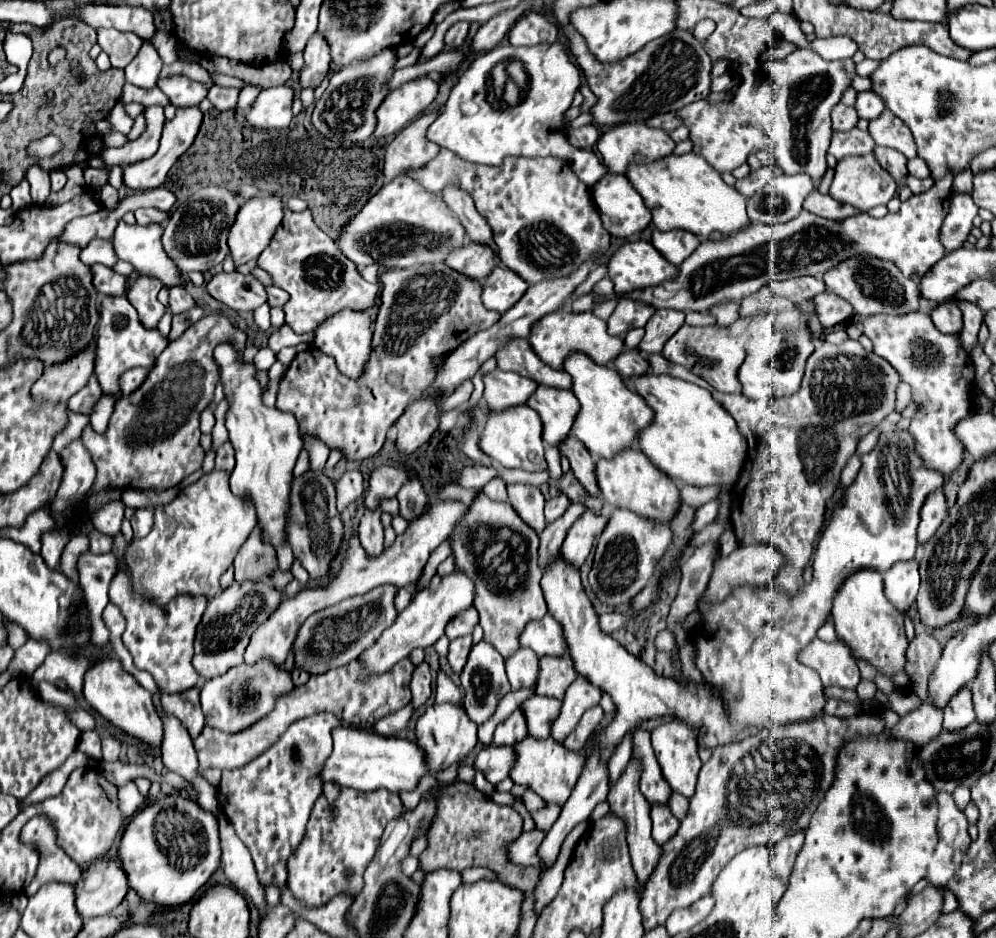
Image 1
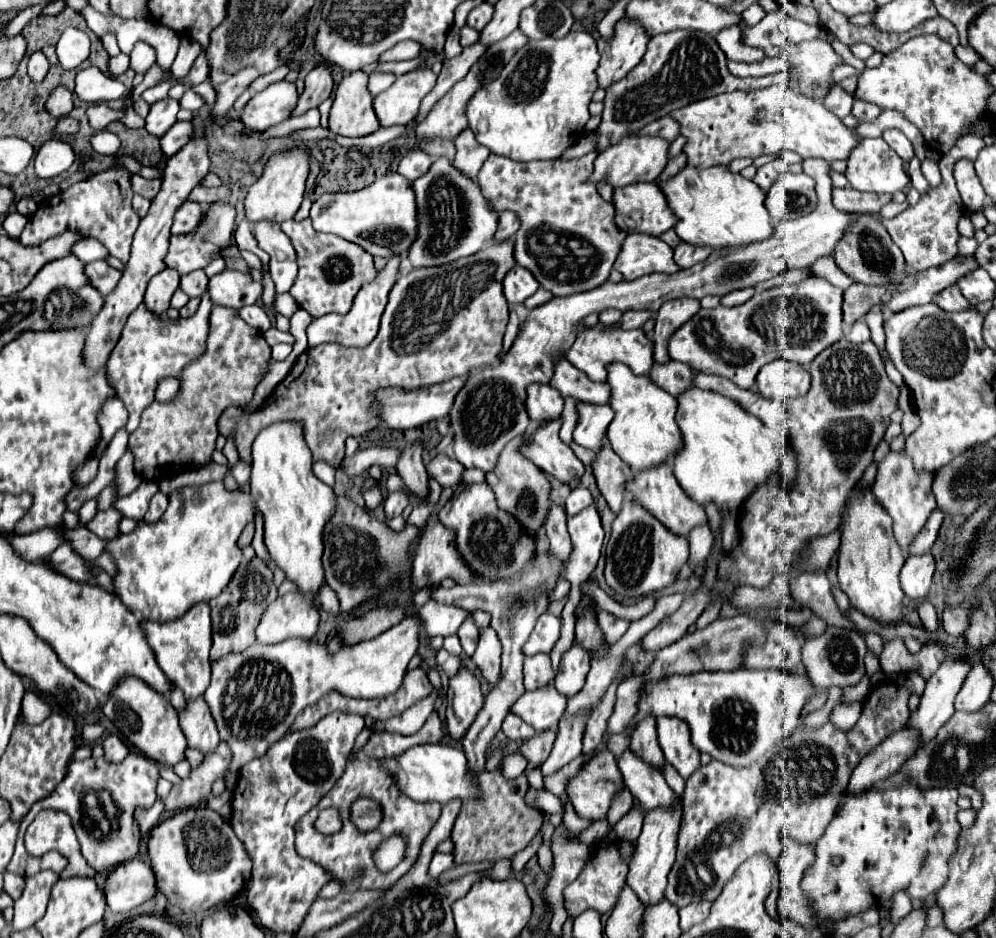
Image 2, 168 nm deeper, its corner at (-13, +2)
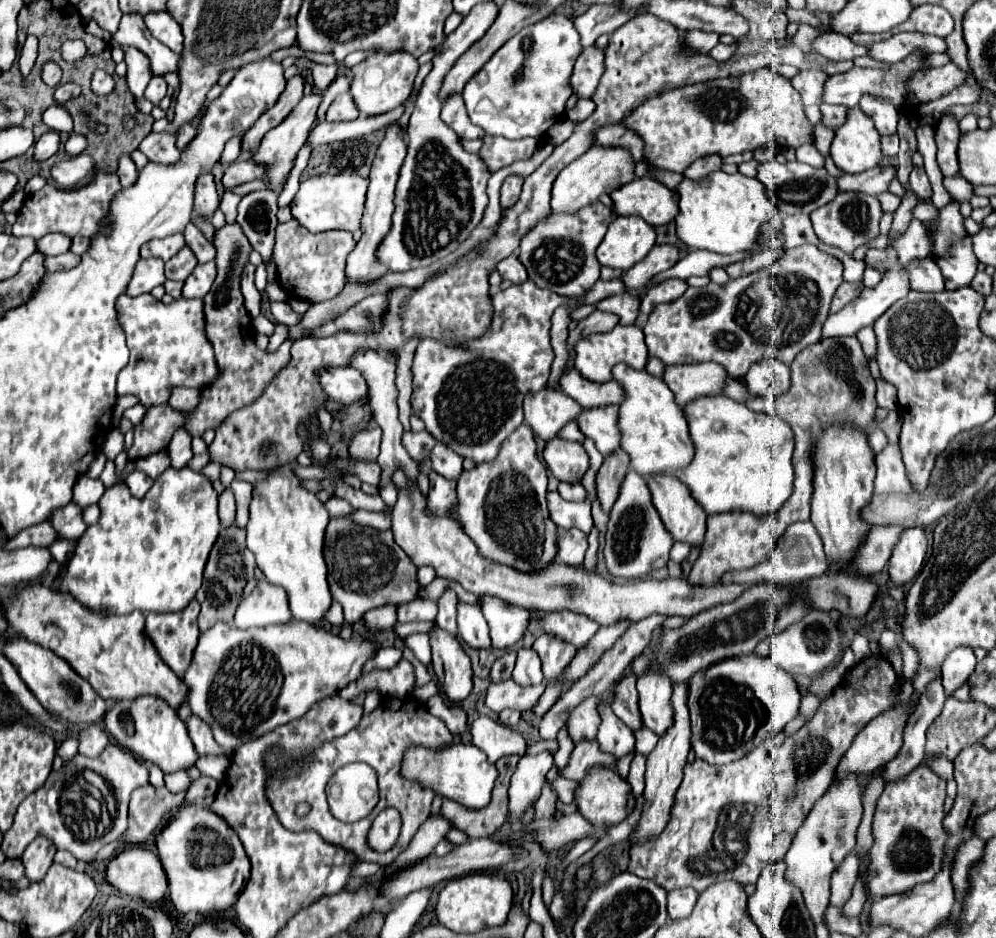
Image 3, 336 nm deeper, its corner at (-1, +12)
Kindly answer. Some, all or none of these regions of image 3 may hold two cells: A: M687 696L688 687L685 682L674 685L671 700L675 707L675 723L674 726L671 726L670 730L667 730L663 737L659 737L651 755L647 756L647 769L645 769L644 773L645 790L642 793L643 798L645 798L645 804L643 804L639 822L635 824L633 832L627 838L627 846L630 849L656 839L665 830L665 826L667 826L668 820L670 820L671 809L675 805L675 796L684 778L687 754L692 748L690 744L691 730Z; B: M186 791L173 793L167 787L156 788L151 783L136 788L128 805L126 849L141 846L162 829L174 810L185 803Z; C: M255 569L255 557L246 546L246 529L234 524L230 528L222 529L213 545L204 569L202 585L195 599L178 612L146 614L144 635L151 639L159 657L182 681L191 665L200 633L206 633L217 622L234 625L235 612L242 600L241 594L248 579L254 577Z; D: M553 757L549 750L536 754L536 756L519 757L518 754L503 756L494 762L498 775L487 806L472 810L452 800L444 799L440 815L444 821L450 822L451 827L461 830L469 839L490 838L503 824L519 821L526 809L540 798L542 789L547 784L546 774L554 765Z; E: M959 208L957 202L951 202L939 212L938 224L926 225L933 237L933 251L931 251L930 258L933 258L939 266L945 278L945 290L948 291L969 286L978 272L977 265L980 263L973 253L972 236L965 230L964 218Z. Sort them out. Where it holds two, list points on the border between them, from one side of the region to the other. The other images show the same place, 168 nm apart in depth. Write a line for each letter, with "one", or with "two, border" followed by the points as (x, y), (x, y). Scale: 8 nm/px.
A: one
B: one
C: two, border (193, 599), (199, 605), (197, 628), (200, 632)
D: two, border (520, 757), (511, 774), (507, 791), (509, 821)
E: one

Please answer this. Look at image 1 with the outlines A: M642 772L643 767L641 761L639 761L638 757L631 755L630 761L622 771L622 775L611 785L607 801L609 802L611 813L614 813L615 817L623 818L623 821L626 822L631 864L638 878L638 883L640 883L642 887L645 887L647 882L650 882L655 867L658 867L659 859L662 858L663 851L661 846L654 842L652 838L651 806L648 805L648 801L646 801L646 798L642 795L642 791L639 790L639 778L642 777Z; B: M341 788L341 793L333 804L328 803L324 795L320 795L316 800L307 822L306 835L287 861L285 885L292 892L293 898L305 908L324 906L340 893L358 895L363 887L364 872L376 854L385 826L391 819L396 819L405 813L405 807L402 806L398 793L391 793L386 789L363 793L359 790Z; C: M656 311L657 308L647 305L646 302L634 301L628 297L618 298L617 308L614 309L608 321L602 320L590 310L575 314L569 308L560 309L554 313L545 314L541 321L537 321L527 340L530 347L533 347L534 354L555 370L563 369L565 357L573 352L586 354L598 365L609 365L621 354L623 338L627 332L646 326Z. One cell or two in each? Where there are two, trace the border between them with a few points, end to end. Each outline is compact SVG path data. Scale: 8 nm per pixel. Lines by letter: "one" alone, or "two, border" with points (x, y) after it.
A: one
B: one
C: two, border (607, 321), (606, 329), (612, 335), (617, 335), (622, 339)

